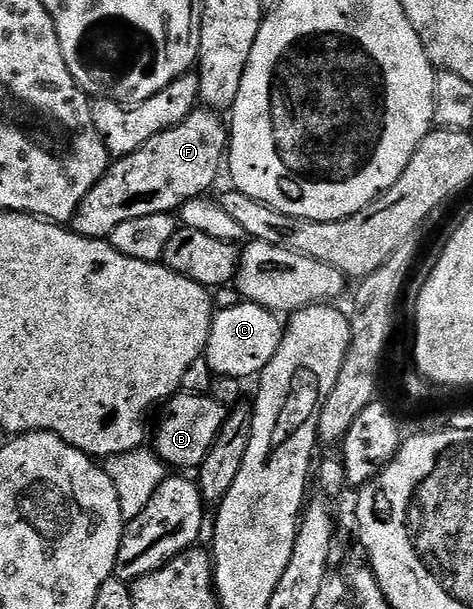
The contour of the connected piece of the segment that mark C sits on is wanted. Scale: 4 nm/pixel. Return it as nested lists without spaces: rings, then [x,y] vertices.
[[[244,301],[229,310],[219,310],[213,316],[204,357],[217,377],[255,378],[267,367],[270,359],[274,359],[283,337],[284,325],[277,314],[252,301]]]

